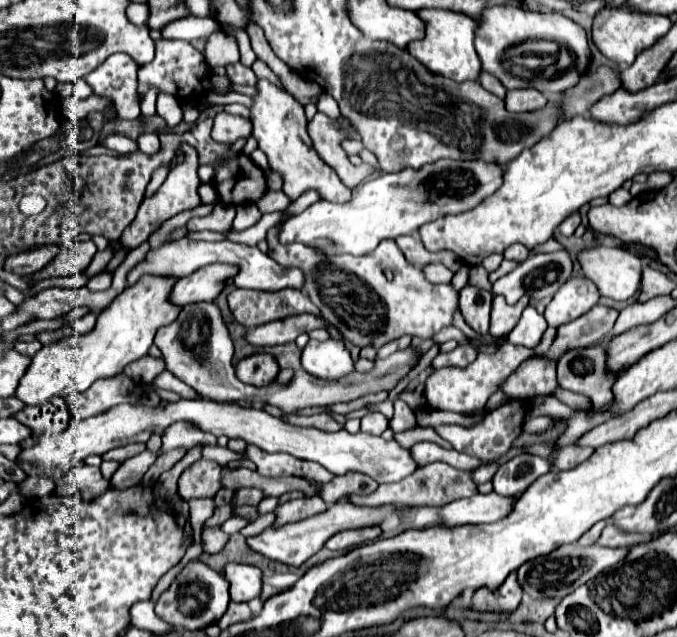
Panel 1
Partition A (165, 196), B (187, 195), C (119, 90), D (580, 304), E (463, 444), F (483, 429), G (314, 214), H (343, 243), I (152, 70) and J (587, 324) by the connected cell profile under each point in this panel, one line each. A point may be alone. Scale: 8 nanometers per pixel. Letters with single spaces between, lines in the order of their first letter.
A B
C
D
E F
G H
I
J

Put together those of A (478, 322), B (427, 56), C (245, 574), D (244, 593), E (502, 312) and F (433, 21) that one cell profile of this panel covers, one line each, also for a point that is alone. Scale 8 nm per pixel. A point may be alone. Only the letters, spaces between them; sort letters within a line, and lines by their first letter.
A
B F
C D
E

